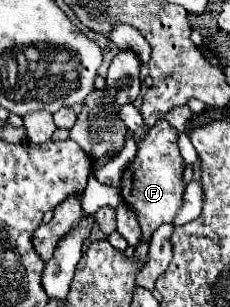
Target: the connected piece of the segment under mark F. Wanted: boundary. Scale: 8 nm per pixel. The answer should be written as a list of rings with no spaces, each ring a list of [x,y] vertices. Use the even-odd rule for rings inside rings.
[[[158,120],[158,124],[150,128],[148,136],[144,140],[138,140],[136,160],[128,166],[122,178],[122,198],[138,216],[142,228],[142,240],[148,242],[152,232],[160,224],[172,222],[174,214],[180,210],[184,194],[182,172],[184,172],[184,160],[178,152],[178,132],[166,120]]]

